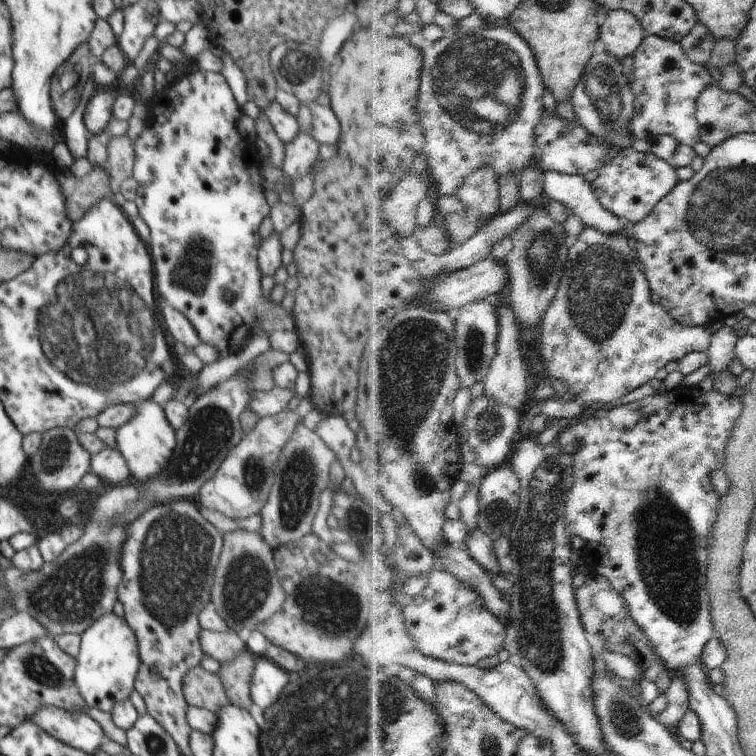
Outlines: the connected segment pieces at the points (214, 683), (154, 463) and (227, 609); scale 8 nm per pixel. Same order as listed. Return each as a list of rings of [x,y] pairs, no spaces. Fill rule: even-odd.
[[[201,666],[188,671],[183,682],[183,693],[190,706],[215,713],[231,702],[221,678]]]
[[[152,398],[138,401],[133,417],[117,430],[117,449],[124,455],[131,474],[138,482],[148,483],[170,462],[177,443],[175,430],[165,417],[163,407],[154,402]]]
[[[230,531],[223,538],[224,550],[215,568],[210,602],[232,632],[258,630],[260,624],[283,610],[287,597],[277,573],[274,550],[256,531]]]

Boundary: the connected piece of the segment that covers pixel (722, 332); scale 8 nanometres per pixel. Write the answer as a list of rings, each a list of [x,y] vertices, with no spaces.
[[[724,326],[714,336],[710,354],[710,364],[713,372],[726,372],[731,369],[732,362],[737,360],[736,348],[742,336],[739,326]]]

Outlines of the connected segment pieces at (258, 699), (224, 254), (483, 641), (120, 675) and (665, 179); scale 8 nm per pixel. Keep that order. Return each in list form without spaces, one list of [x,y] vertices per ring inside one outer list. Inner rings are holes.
[[[257,657],[251,678],[250,694],[256,706],[264,711],[272,706],[290,682],[289,672],[275,662],[264,657]]]
[[[198,70],[182,76],[181,80],[172,80],[169,88],[162,94],[155,94],[147,104],[148,117],[141,134],[138,136],[135,146],[135,163],[133,166],[133,177],[138,183],[135,203],[139,210],[139,216],[144,220],[150,229],[149,253],[153,262],[155,274],[155,288],[170,306],[173,306],[178,312],[181,312],[195,326],[202,343],[207,343],[220,354],[220,358],[226,357],[232,353],[240,352],[252,337],[258,328],[264,328],[270,336],[275,330],[295,330],[295,320],[292,313],[288,313],[280,305],[274,305],[270,302],[270,295],[264,295],[262,292],[263,274],[259,269],[258,249],[263,241],[260,232],[260,224],[264,218],[269,216],[269,210],[266,197],[264,197],[264,188],[262,186],[261,160],[263,156],[258,153],[257,146],[248,137],[242,137],[237,129],[237,120],[244,115],[243,109],[236,103],[234,94],[228,85],[222,73],[214,71]],[[227,292],[231,298],[227,299]]]
[[[436,568],[430,576],[427,587],[417,596],[408,598],[407,603],[404,605],[408,632],[416,640],[417,648],[422,651],[422,654],[446,662],[462,664],[462,666],[476,666],[483,658],[496,656],[502,650],[506,650],[508,626],[490,610],[484,596],[480,594],[480,590],[476,592],[476,588],[466,586],[452,572],[443,569]]]
[[[112,612],[93,622],[80,636],[74,682],[88,707],[111,713],[114,705],[129,699],[135,689],[135,678],[141,665],[136,633],[124,617]]]
[[[628,147],[612,162],[602,166],[599,177],[592,184],[604,206],[637,225],[648,220],[680,183],[678,170],[669,161],[653,151],[638,152]]]

